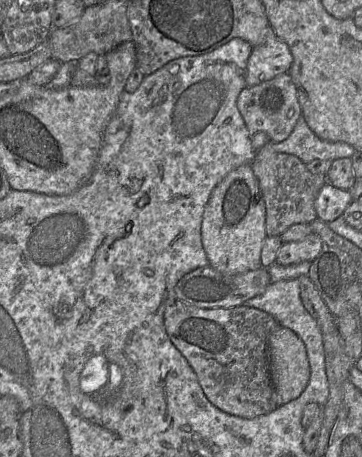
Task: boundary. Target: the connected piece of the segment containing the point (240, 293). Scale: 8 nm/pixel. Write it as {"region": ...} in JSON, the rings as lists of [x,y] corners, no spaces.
{"region":[[[207,266],[185,274],[174,287],[174,295],[176,301],[198,308],[232,308],[243,306],[249,299],[263,294],[271,284],[270,275],[265,268],[228,275]]]}

